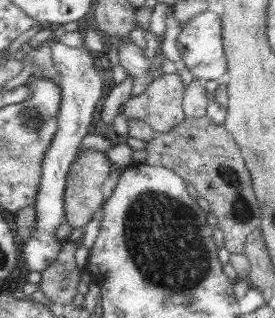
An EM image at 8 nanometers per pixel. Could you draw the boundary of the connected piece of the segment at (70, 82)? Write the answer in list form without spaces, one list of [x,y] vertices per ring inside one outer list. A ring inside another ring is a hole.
[[[55,39],[50,42],[52,50],[51,59],[58,70],[56,80],[62,89],[62,102],[58,110],[58,126],[54,139],[50,142],[42,161],[40,187],[36,193],[34,215],[36,216],[36,229],[34,235],[19,246],[24,256],[24,263],[28,271],[41,273],[50,264],[56,261],[56,256],[62,248],[62,243],[56,239],[56,227],[65,221],[64,192],[68,172],[80,151],[80,143],[88,134],[90,125],[94,121],[96,105],[104,97],[103,61],[86,50],[86,48],[68,47]]]

